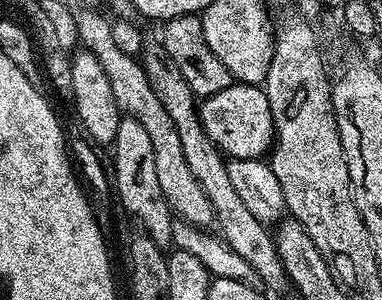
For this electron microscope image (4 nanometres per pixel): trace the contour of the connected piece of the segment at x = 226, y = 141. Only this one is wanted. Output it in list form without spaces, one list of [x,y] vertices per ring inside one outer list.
[[[237,82],[232,86],[223,88],[223,92],[215,92],[210,98],[206,98],[200,103],[199,113],[207,136],[221,151],[222,155],[229,158],[255,158],[261,160],[270,153],[274,140],[273,117],[271,116],[271,104],[267,104],[267,96],[260,85]]]

